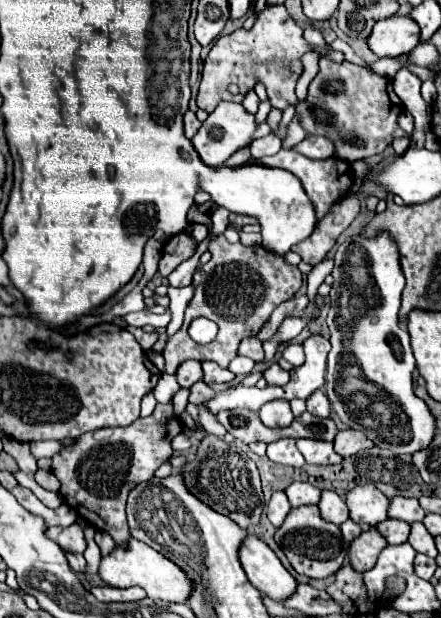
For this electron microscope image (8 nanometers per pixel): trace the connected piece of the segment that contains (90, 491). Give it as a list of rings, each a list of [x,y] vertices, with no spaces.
[[[157,405],[153,415],[137,419],[129,427],[107,427],[99,431],[85,433],[75,439],[75,443],[63,447],[53,455],[51,471],[61,481],[59,495],[73,507],[83,507],[105,523],[105,531],[117,541],[127,543],[129,527],[125,517],[125,501],[129,491],[141,483],[149,481],[159,465],[163,465],[171,455],[171,441],[179,435],[183,423],[173,413],[173,405]]]

